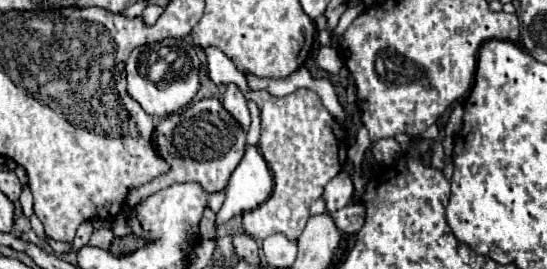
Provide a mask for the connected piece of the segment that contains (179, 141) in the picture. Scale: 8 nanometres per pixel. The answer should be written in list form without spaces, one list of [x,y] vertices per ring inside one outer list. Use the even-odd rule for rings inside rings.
[[[208,98],[184,106],[182,114],[174,112],[168,118],[162,118],[154,128],[152,142],[170,168],[152,182],[130,190],[126,204],[136,206],[146,196],[176,182],[200,182],[208,194],[224,190],[232,172],[236,170],[236,166],[244,156],[244,130],[230,114],[226,124],[226,114],[228,112],[224,112],[224,106],[220,104],[218,98]],[[228,128],[230,128],[230,140],[228,140]]]

